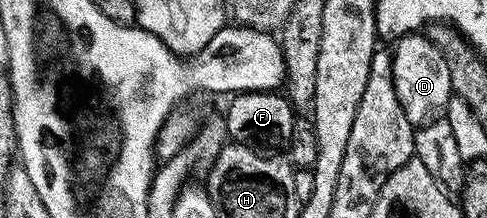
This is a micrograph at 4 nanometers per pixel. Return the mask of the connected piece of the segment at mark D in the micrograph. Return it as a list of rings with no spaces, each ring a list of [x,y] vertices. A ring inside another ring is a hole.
[[[422,33],[403,35],[394,45],[394,88],[408,121],[415,125],[425,125],[437,120],[450,106],[454,89],[450,80],[448,61],[444,61],[433,38],[426,36],[425,39]]]

